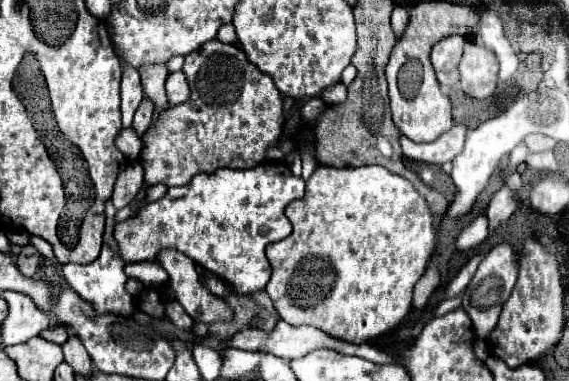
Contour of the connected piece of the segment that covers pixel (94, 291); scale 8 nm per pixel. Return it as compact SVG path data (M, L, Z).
M102 247L102 253L96 261L92 263L86 263L86 265L78 265L78 263L66 263L62 265L62 277L66 279L66 283L84 299L84 301L90 301L94 305L94 309L98 313L116 313L116 315L124 315L124 317L130 317L132 315L132 309L134 309L134 303L132 303L132 297L126 293L124 285L128 281L126 273L124 273L124 261L116 255L112 255L112 251L108 247Z

